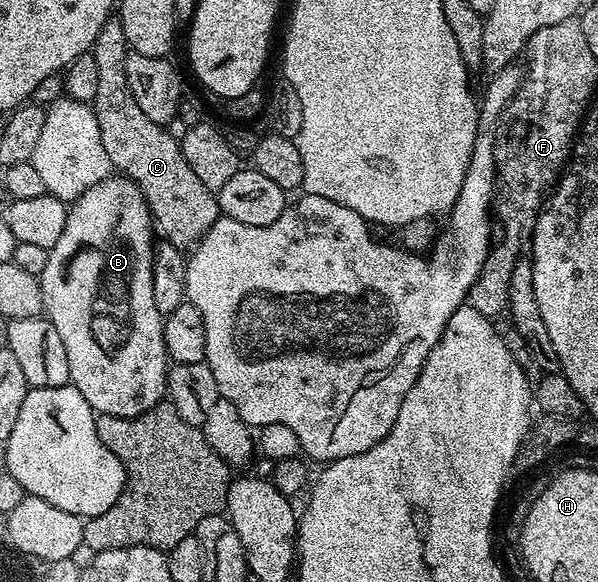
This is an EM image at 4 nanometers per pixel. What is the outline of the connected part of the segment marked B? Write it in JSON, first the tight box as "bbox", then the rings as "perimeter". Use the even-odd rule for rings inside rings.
{"bbox":[40,175,170,417],"perimeter":[[[109,175],[104,181],[90,187],[81,197],[71,202],[66,227],[62,227],[62,236],[59,237],[58,243],[54,243],[54,247],[48,250],[46,271],[42,271],[40,276],[44,313],[48,321],[54,323],[54,328],[57,329],[58,335],[62,338],[62,343],[66,346],[66,359],[70,363],[69,382],[82,395],[82,399],[86,399],[86,403],[90,403],[90,407],[97,414],[105,413],[115,417],[137,417],[146,411],[150,411],[165,400],[170,362],[166,351],[166,343],[164,342],[164,317],[158,311],[158,307],[154,307],[153,248],[154,222],[142,191],[126,176]]]}

